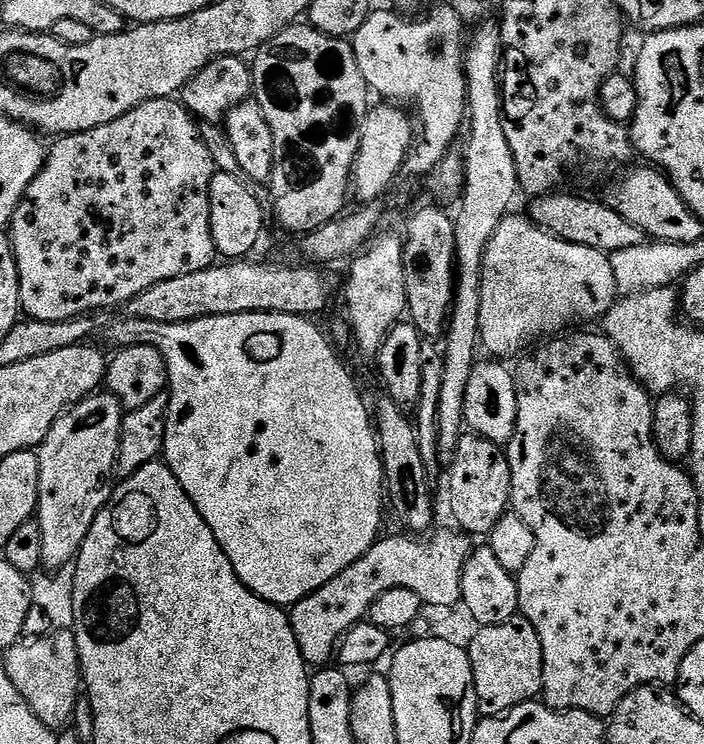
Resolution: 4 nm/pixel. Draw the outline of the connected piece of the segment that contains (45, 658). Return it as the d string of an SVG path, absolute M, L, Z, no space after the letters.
M21 638L13 648L3 653L2 662L6 666L6 674L10 682L22 695L27 698L36 711L36 716L43 721L69 719L70 712L64 709L64 704L71 705L74 700L72 696L72 672L77 671L78 664L75 659L60 660L56 657L56 644L52 638L41 638L30 640Z

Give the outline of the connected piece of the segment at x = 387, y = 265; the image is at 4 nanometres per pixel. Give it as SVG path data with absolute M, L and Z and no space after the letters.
M381 231L368 241L366 247L351 261L344 300L348 303L346 319L351 325L351 339L364 356L379 357L390 330L405 319L406 274L404 273L404 241L392 232Z

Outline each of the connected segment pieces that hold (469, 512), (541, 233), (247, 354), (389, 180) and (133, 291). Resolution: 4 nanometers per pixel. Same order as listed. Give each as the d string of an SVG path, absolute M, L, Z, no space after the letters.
M475 434L461 435L448 472L448 496L452 499L452 516L469 537L487 537L509 511L512 503L512 475L507 451L501 445Z
M509 214L498 226L494 238L490 238L484 255L480 315L480 342L483 351L488 351L492 358L519 357L545 338L555 337L577 326L591 325L588 324L591 320L599 321L611 310L617 299L612 261L605 253L551 236L545 229L533 224L527 215Z
M247 312L246 314L226 314L225 316L203 316L197 320L187 320L181 324L141 323L139 325L140 336L123 336L120 331L123 330L124 324L118 320L112 323L108 330L106 328L102 334L102 337L104 336L105 340L114 346L113 348L115 349L132 348L134 345L149 345L152 348L156 348L162 354L162 358L168 367L168 387L166 389L168 417L166 418L166 434L164 435L164 450L162 453L163 463L167 464L169 470L174 474L174 478L178 478L182 490L186 490L186 494L194 502L198 514L202 514L206 526L210 526L214 538L218 538L218 546L222 546L222 550L226 550L226 558L230 558L230 566L234 566L234 574L238 574L240 581L255 596L260 596L266 602L281 606L291 606L302 598L314 594L314 590L326 586L326 582L330 582L330 578L338 578L338 574L342 574L342 570L346 570L346 566L358 562L358 558L362 558L362 554L366 554L366 550L370 550L370 546L376 543L378 537L381 535L380 523L384 520L384 508L386 512L384 467L380 461L380 445L376 439L376 430L373 417L370 415L370 408L364 405L364 400L360 397L360 392L356 389L356 384L352 381L352 376L348 373L347 366L336 357L336 354L338 354L337 349L330 343L329 337L323 331L320 333L312 323L311 319L303 316L291 316L290 314L282 314L281 312Z
M380 102L369 111L360 131L360 145L352 167L352 188L360 202L376 202L380 195L401 175L404 159L414 143L414 120L403 107L392 102Z
M179 99L142 102L114 122L85 132L73 132L59 137L55 143L53 148L51 145L47 149L44 165L18 202L11 225L6 232L8 239L12 241L12 253L18 266L20 306L27 319L62 322L75 316L99 313L99 308L116 308L119 304L121 307L127 305L128 301L138 294L142 294L142 290L150 290L150 286L166 282L166 278L178 278L178 274L194 274L194 270L212 267L218 253L210 226L210 182L217 169L211 160L210 150L206 150L206 142L202 142L197 121Z

